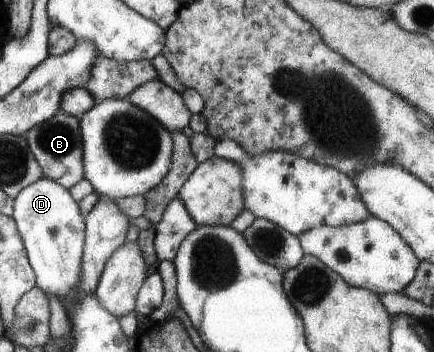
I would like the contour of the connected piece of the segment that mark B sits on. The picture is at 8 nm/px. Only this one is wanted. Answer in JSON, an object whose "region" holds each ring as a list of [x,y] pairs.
{"region":[[[57,110],[47,121],[29,127],[23,135],[27,145],[41,168],[45,179],[55,181],[57,185],[69,189],[83,179],[83,161],[81,161],[81,133],[79,118]]]}

